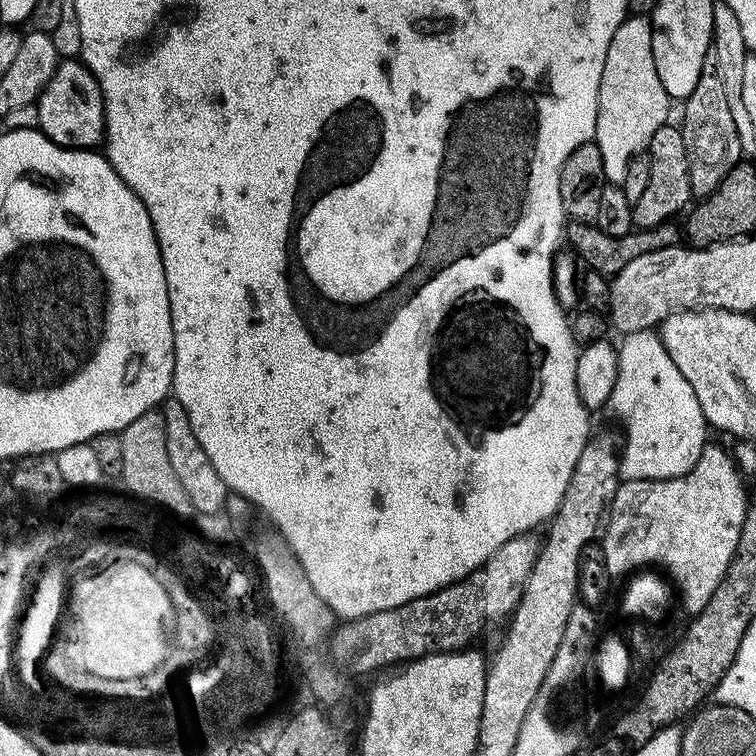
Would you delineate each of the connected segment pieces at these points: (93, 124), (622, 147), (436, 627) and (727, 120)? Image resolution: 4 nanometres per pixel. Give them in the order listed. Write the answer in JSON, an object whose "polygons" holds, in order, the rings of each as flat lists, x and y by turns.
{"polygons":[[[61,59,35,102,40,131,59,148,96,150,104,143,104,95,94,74,79,59]],[[644,14,625,17,622,26,614,32,607,50,602,82,599,83,598,118,593,136,602,154,604,177,609,185,624,184,626,166,633,156,647,149,654,131,669,121,670,107,672,101,654,66,651,19]],[[532,534,515,536,507,540,498,551,480,568,472,569,468,576,461,576,458,582,439,588,436,592,422,598,414,598,400,608,378,610,369,616,349,619,335,629,336,656,352,672,372,672,386,664,407,662,417,656,426,656,429,652,455,652,467,649,484,632,484,627,495,616,511,614,516,611,516,603,524,593,524,584,532,572,532,566,538,555,538,540]],[[710,54,704,59,702,74,698,74,698,83,694,85,694,94,683,101,682,108,684,121,679,121,678,127,686,142,686,158,690,162,690,186,693,197,703,198,710,195,722,182,722,178,730,174,732,167,742,160,738,127,734,124,722,73,718,68,718,58,714,55]]]}

